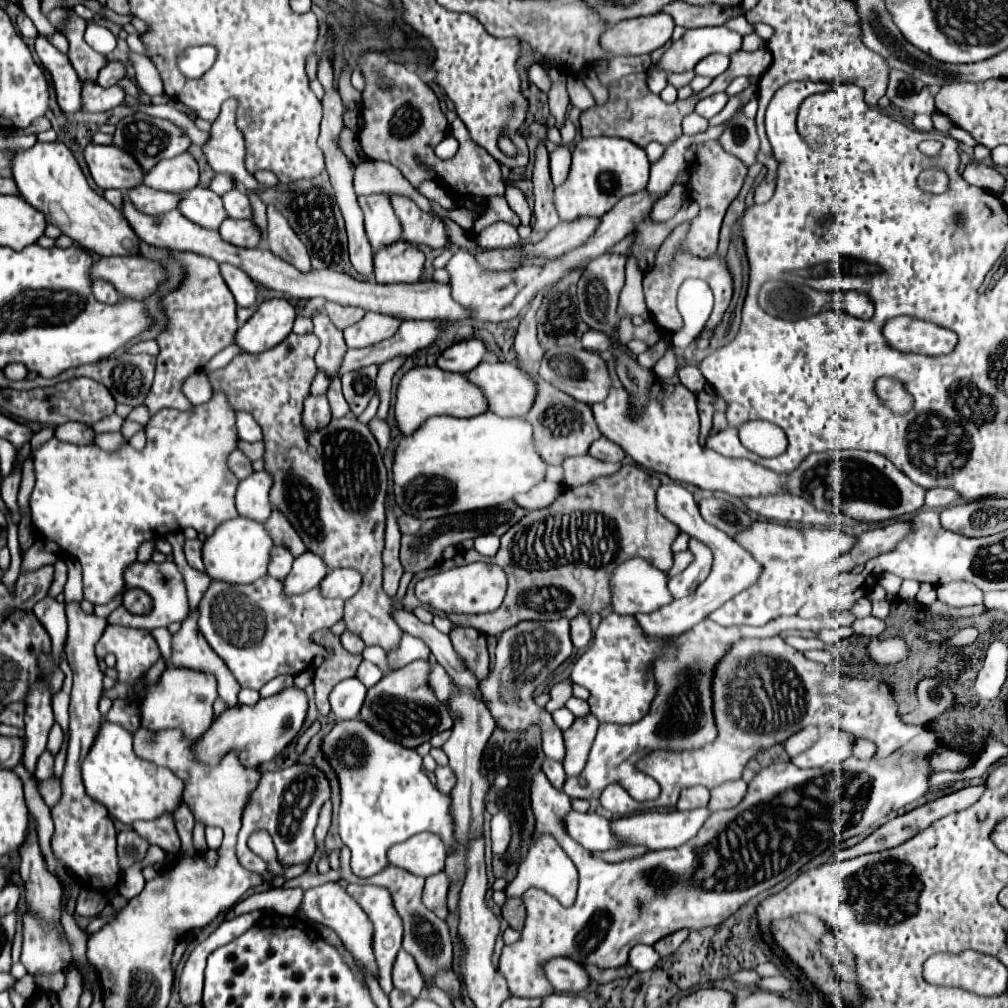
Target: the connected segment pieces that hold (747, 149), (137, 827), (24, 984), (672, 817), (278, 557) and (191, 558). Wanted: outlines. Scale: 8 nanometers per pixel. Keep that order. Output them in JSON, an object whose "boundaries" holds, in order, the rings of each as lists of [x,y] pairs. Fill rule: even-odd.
{"boundaries":[[[[736,109],[736,113],[726,121],[724,133],[720,135],[718,143],[724,147],[724,151],[738,157],[744,165],[750,167],[760,147],[754,119],[748,119],[742,109]]],[[[172,813],[160,815],[158,819],[152,819],[152,821],[136,821],[132,829],[140,837],[144,837],[150,845],[158,845],[170,855],[176,855],[180,851],[180,837],[176,833]]],[[[26,975],[26,977],[22,977],[22,979],[14,985],[14,991],[16,991],[20,997],[30,999],[32,993],[36,991],[36,983],[34,983],[34,979],[32,979],[30,975]]],[[[700,807],[700,809],[692,809],[692,811],[648,811],[648,813],[636,813],[630,817],[620,817],[612,821],[614,831],[618,831],[618,837],[622,839],[622,843],[626,845],[650,845],[650,849],[668,849],[668,847],[680,847],[684,845],[688,839],[692,839],[700,827],[704,825],[704,821],[710,817],[710,809],[708,807]]],[[[274,547],[268,573],[274,575],[276,579],[286,579],[286,575],[292,569],[292,561],[294,561],[294,555],[286,547]]],[[[192,539],[192,541],[186,541],[184,545],[184,553],[186,553],[186,561],[190,567],[198,569],[198,571],[206,571],[204,569],[204,563],[202,563],[202,543],[198,539]]]]}

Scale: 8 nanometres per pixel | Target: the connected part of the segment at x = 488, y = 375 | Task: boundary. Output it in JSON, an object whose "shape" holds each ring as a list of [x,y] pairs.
{"shape":[[[482,361],[474,371],[468,373],[468,377],[474,381],[476,387],[482,387],[482,391],[486,393],[490,411],[498,413],[502,417],[526,417],[536,401],[536,395],[538,395],[538,383],[518,363]]]}

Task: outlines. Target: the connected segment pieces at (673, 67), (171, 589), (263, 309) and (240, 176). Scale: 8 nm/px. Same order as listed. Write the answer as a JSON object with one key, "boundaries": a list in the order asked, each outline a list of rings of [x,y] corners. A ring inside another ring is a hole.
{"boundaries":[[[[698,27],[698,29],[688,29],[682,39],[678,39],[676,43],[672,43],[672,47],[662,55],[662,59],[658,61],[658,69],[656,71],[650,71],[648,73],[648,89],[652,93],[660,93],[668,81],[666,81],[666,75],[676,71],[688,71],[688,69],[694,69],[694,65],[704,59],[706,55],[712,55],[712,53],[724,53],[724,55],[730,55],[734,51],[738,51],[742,45],[742,37],[736,33],[736,31],[730,31],[728,27]]],[[[164,561],[164,563],[134,563],[134,567],[126,567],[126,587],[128,589],[144,589],[150,597],[152,597],[152,611],[148,615],[132,615],[128,613],[124,607],[118,607],[116,611],[112,611],[112,615],[108,617],[108,625],[120,625],[120,627],[130,627],[130,629],[146,629],[152,631],[156,627],[168,627],[174,621],[182,621],[188,615],[188,595],[186,595],[186,583],[184,577],[180,573],[180,569],[176,567],[174,561]]],[[[286,299],[264,301],[258,311],[236,331],[232,343],[240,353],[262,353],[292,333],[296,313]]],[[[228,99],[222,105],[222,115],[218,117],[218,123],[212,125],[210,137],[202,145],[202,153],[216,173],[232,177],[232,181],[242,185],[246,191],[264,191],[268,187],[258,183],[244,167],[244,139],[234,127],[234,109],[234,99]]]]}

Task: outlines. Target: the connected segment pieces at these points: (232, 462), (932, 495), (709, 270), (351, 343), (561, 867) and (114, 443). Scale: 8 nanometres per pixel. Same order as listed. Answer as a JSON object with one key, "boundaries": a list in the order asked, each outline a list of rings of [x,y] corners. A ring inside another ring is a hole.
{"boundaries":[[[[232,451],[230,457],[228,457],[228,467],[230,471],[238,477],[238,479],[246,479],[250,473],[252,473],[252,465],[250,461],[242,455],[242,451]]],[[[928,489],[926,491],[926,507],[928,509],[944,509],[958,501],[960,501],[960,497],[952,489]]],[[[680,223],[672,233],[670,237],[662,243],[662,247],[658,249],[656,253],[656,261],[654,261],[654,267],[648,269],[644,273],[644,299],[646,299],[646,307],[648,311],[654,315],[654,323],[664,329],[664,331],[678,331],[682,327],[682,317],[676,309],[676,293],[678,293],[678,287],[682,285],[684,279],[688,277],[698,277],[698,279],[704,279],[710,283],[710,289],[714,293],[714,309],[708,317],[708,323],[706,327],[708,329],[714,329],[720,321],[722,321],[722,315],[732,299],[732,293],[734,293],[734,279],[732,279],[732,273],[724,261],[724,257],[720,255],[712,255],[712,257],[696,257],[688,251],[682,251],[680,245],[684,243],[686,235],[688,235],[688,229],[690,229],[690,223]]],[[[366,313],[364,319],[350,325],[344,331],[344,341],[350,349],[358,347],[370,347],[374,343],[380,343],[382,339],[388,339],[398,329],[398,319],[388,319],[386,315],[374,315]]],[[[540,833],[534,837],[528,855],[524,857],[520,869],[518,869],[518,877],[508,885],[505,889],[506,895],[524,895],[530,887],[536,889],[544,889],[546,893],[550,893],[552,897],[556,897],[562,905],[572,905],[576,899],[576,889],[578,889],[578,873],[574,863],[570,861],[570,857],[562,851],[562,847],[558,845],[558,841],[548,835],[548,833]]],[[[96,433],[94,443],[106,451],[114,451],[124,443],[122,433]]]]}

